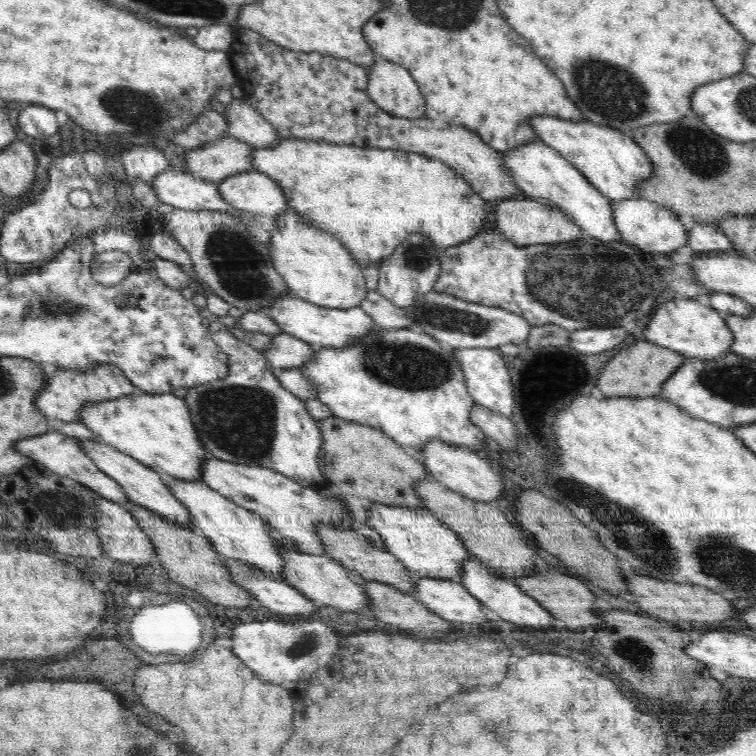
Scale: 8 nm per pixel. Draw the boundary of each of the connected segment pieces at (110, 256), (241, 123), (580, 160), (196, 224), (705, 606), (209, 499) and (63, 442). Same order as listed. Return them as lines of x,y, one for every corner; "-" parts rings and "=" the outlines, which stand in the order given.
108,250
95,255
90,268
97,283
114,286
134,271
134,259
121,250
=
245,99
224,105
228,121
226,136
251,144
254,148
276,146
281,138
276,129
=
534,116
532,131
540,142
557,150
569,163
600,191
612,200
639,198
638,184
653,174
652,161
646,151
631,136
614,128
588,121
562,120
552,116
=
174,209
161,219
168,232
190,255
196,278
202,279
208,291
241,311
270,308
280,296
291,294
284,277
276,271
267,244
256,240
244,227
243,217
216,210
=
638,574
626,575
628,592
635,596
635,602
639,612
647,616
655,617
658,620
676,622
678,620
692,620
692,622
722,622
722,620
732,620
736,616
736,610
732,604
716,594
712,589
703,586
692,586
692,584
678,584
664,580
656,580
648,576
=
178,479
175,484
168,486
168,489
174,493
174,497
180,503
184,504
187,512
190,512
190,515
192,515
194,526
188,526
188,528
198,530
202,536
211,542
213,549
222,557
243,561
262,572
266,572
279,580
283,580
282,570
284,570
284,559
280,556
280,545
278,545
278,540
274,535
276,532
274,532
268,523
264,522
262,517
246,508
241,508
241,506
222,496
219,492
212,490
202,480
186,481
=
48,430
44,434
34,436
28,439
20,440
14,445
16,451
20,454
30,457
32,460
44,465
48,470
66,476
69,479
83,484
84,486
96,491
104,499
114,502
125,503
126,493
124,488
120,486
112,477
102,472
92,459
82,451
79,440
55,430

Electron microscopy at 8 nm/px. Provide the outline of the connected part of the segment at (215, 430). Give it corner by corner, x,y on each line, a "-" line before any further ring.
221,321
211,322
208,332
220,350
227,355
229,368
224,379
190,388
184,397
202,447
206,447
210,457
234,464
272,468
302,486
326,485
327,478
320,468
320,448
324,444
322,431
318,428
318,420
308,413
305,402
282,386
276,371
262,352
232,335
229,327

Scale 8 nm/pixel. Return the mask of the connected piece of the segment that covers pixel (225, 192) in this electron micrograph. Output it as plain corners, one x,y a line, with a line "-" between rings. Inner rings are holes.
260,171
239,172
218,183
220,195
247,216
276,218
287,212
288,199
278,182

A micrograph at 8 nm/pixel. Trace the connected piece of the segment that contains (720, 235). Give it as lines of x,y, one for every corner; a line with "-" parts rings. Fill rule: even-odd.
694,224
688,230
688,245
699,254
732,251
732,243
716,224

